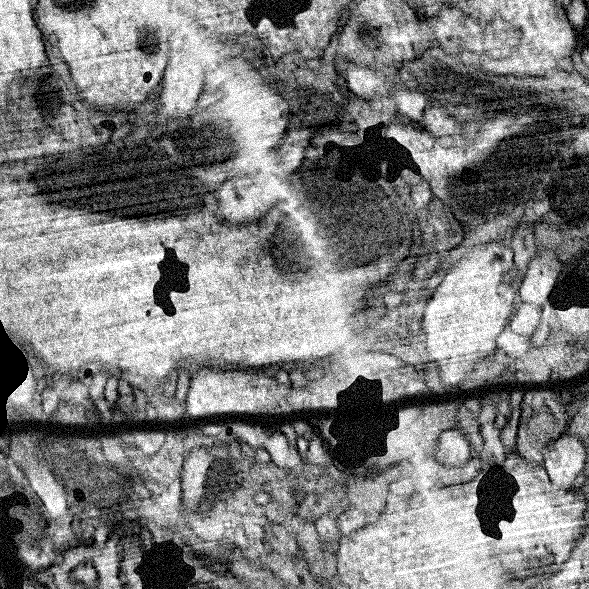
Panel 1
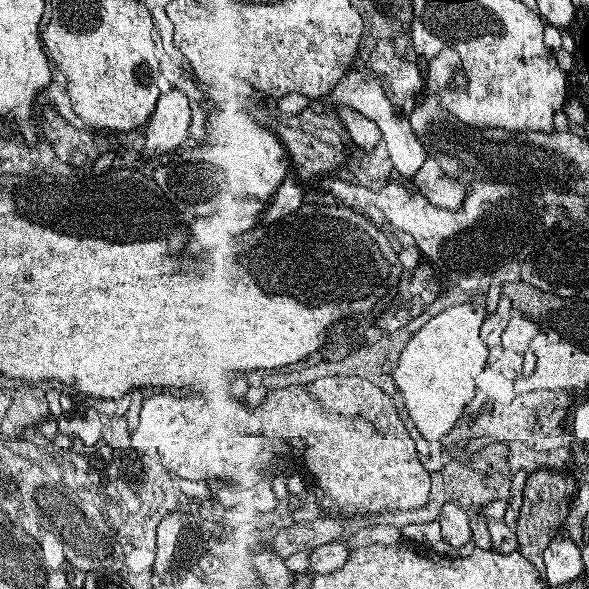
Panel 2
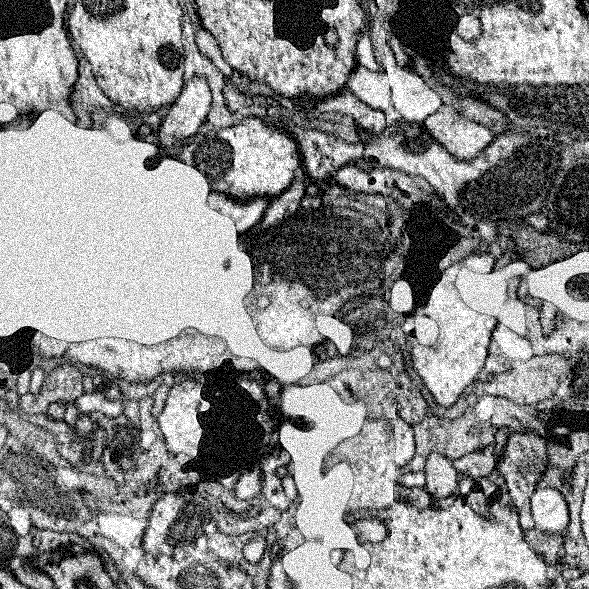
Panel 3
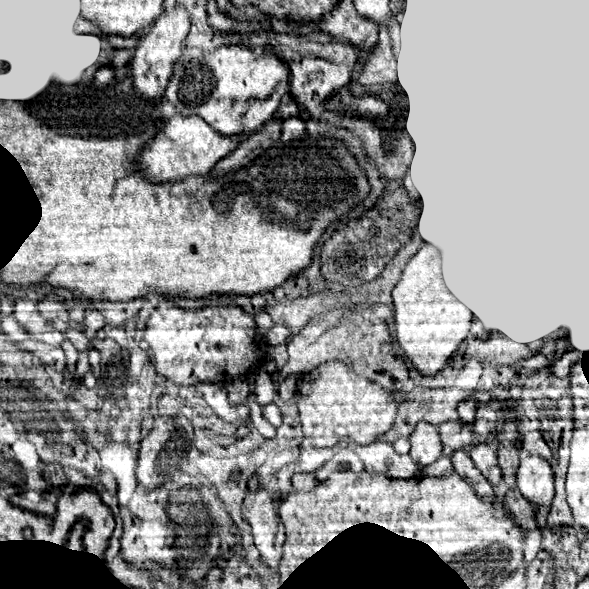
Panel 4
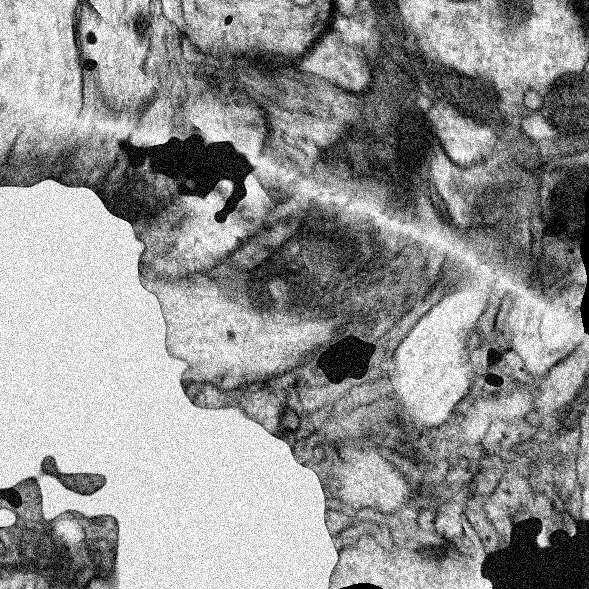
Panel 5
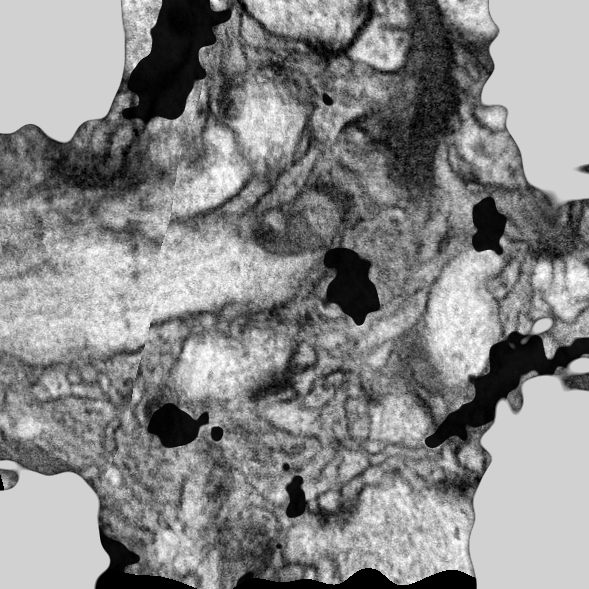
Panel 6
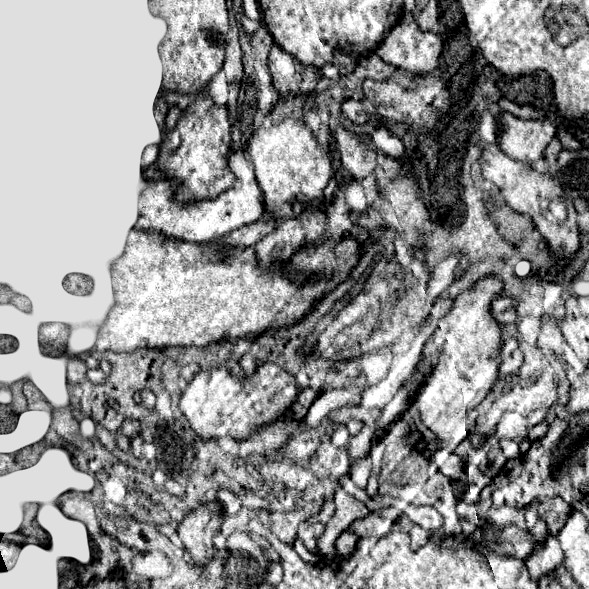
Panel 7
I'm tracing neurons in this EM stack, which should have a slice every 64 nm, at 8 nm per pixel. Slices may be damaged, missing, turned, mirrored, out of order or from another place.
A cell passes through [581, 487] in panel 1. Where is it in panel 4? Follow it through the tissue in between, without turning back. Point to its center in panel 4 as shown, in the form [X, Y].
[524, 513]

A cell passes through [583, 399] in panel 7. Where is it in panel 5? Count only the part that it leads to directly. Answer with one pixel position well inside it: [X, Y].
[551, 391]

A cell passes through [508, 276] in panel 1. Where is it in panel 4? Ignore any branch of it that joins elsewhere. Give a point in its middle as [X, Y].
[433, 304]

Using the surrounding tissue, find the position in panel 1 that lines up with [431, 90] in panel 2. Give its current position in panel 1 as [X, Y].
[432, 44]

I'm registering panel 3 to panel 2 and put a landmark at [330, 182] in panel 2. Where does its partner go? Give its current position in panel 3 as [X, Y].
[341, 166]

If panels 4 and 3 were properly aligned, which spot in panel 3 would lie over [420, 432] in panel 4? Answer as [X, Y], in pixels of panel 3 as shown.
[434, 470]

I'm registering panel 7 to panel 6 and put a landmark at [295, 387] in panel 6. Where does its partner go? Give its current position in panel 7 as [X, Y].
[301, 422]

